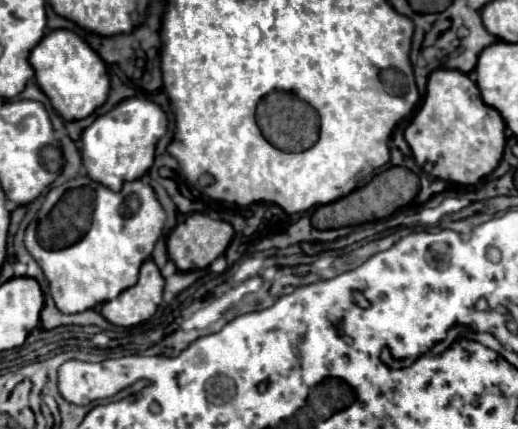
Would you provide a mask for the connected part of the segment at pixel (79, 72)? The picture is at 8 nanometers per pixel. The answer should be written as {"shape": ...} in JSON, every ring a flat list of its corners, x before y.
{"shape":[[51,30,31,50,29,64,35,70,37,86,47,94,51,106,65,120,87,118,109,94,109,76,99,54,71,30]]}

